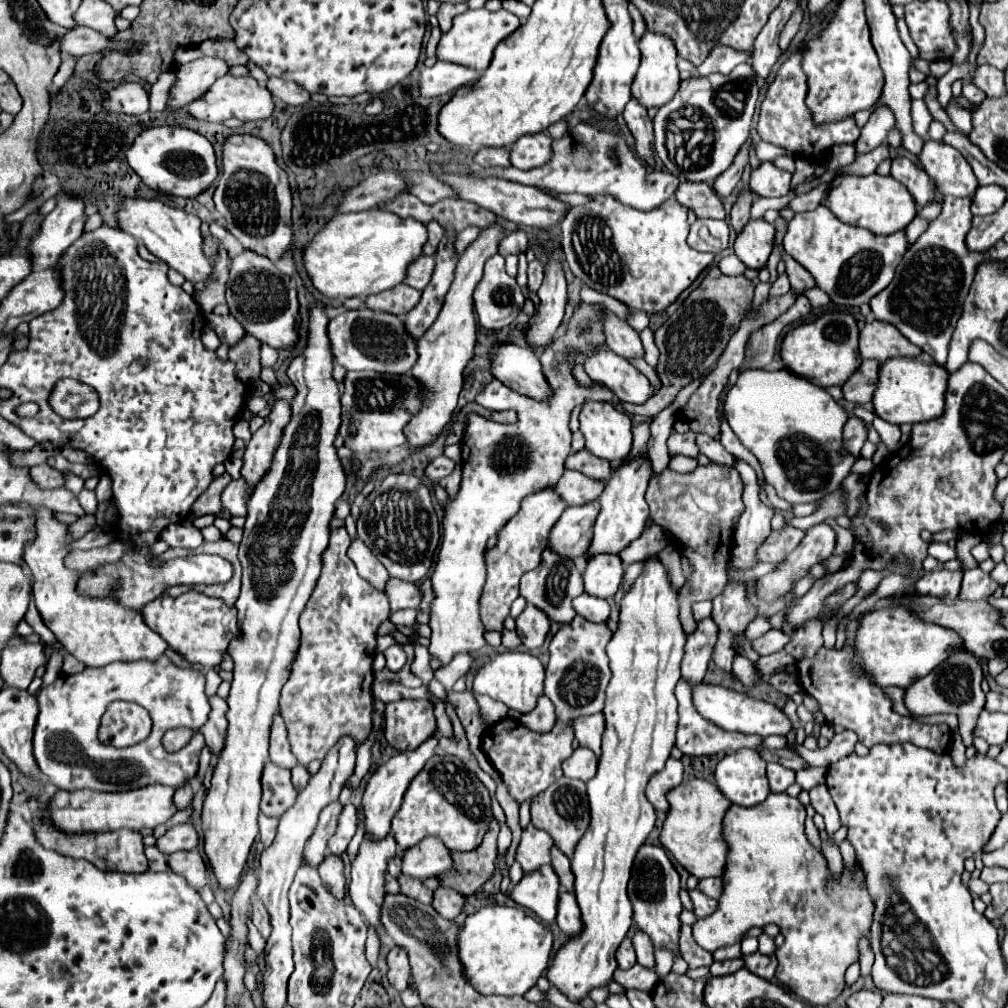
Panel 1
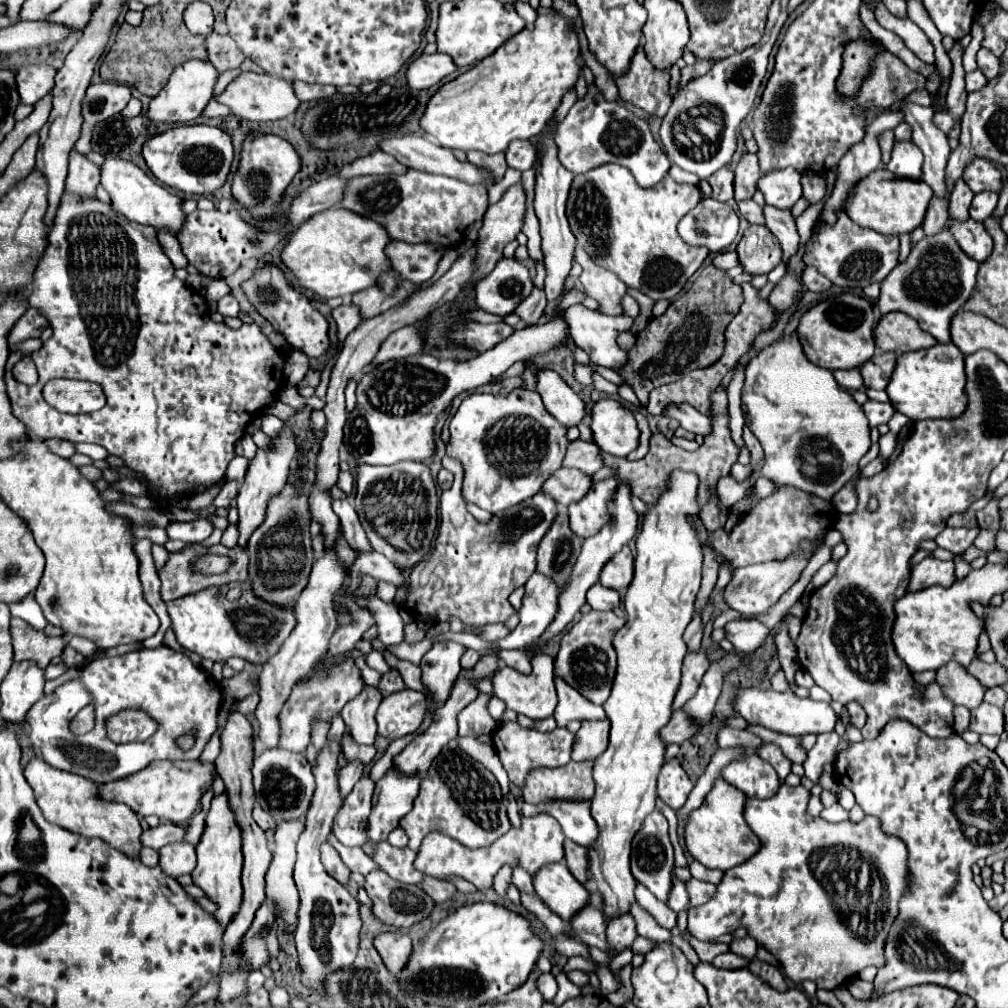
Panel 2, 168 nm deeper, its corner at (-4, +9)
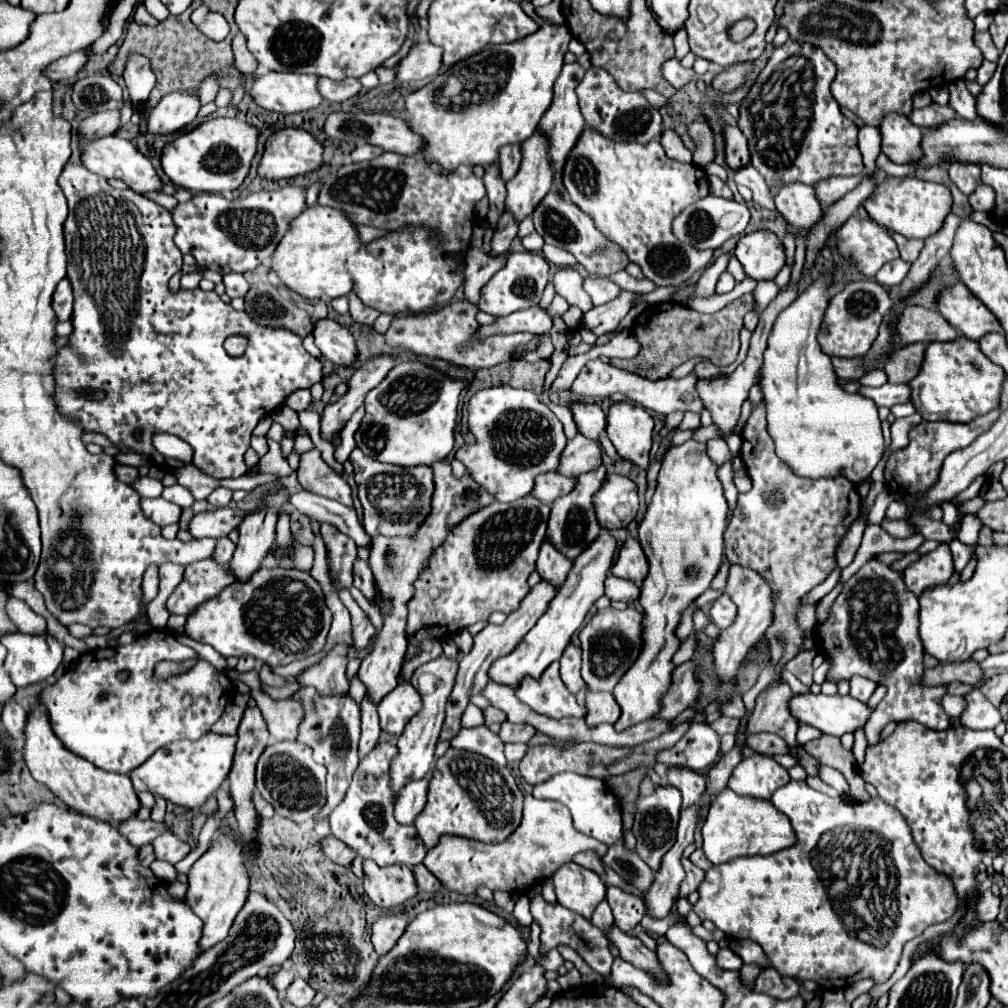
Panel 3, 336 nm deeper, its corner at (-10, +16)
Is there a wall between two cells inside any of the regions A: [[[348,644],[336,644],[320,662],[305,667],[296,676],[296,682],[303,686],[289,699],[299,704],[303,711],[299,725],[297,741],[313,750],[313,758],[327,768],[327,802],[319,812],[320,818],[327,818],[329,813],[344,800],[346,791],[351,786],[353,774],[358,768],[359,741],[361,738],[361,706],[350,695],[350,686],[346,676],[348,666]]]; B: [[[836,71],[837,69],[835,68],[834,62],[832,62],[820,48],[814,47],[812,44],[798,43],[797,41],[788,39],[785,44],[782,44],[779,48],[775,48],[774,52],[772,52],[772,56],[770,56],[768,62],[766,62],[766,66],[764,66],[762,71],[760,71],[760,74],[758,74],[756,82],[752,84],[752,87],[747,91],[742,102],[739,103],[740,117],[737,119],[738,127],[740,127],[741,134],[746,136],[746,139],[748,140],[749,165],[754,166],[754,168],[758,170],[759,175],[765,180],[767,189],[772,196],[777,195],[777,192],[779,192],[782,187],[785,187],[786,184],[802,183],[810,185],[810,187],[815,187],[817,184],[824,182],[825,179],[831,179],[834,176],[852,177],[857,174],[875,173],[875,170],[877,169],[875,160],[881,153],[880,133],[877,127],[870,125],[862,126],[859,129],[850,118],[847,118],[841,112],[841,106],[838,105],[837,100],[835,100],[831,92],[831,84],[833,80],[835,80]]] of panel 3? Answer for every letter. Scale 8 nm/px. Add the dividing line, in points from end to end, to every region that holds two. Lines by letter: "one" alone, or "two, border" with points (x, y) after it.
A: two, border (303, 687), (305, 685), (312, 685), (325, 693), (347, 691)
B: two, border (859, 129), (857, 131), (857, 148), (861, 154), (865, 172)

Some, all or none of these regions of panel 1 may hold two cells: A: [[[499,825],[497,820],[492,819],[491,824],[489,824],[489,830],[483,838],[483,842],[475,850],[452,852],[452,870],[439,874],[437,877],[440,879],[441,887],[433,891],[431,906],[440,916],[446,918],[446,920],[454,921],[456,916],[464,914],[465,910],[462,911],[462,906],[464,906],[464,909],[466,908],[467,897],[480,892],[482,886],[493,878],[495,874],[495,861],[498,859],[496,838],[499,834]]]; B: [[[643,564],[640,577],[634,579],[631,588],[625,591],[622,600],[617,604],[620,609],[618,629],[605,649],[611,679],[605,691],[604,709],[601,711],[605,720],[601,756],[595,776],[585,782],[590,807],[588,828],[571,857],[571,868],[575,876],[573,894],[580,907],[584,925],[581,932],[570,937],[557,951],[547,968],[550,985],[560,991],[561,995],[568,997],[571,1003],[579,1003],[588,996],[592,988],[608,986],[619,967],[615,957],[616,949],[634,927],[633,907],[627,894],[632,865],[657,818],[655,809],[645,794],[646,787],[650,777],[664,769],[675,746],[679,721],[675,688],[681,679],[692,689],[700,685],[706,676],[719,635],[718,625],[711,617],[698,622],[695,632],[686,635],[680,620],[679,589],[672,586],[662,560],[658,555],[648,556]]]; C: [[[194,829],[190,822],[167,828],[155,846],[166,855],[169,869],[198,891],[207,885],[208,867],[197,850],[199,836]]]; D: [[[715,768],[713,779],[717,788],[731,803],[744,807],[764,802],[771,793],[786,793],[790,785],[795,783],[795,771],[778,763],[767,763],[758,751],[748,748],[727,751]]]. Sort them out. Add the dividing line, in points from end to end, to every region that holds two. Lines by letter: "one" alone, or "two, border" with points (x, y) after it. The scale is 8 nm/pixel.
A: two, border (441, 887), (451, 887), (466, 897)
B: two, border (687, 635), (680, 663), (681, 678)
C: two, border (196, 849), (174, 851), (166, 856)
D: two, border (767, 763), (765, 770), (771, 792)

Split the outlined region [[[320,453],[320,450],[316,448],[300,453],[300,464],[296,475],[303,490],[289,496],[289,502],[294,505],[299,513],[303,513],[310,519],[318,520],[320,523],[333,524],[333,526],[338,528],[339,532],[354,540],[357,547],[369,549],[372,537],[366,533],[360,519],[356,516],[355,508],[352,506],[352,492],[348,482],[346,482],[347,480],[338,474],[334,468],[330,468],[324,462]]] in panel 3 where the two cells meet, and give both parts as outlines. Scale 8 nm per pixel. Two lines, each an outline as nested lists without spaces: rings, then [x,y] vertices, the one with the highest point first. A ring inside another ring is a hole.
[[[316,448],[300,453],[300,464],[296,472],[300,486],[313,494],[331,498],[341,504],[353,505],[347,480],[334,468],[330,468],[320,453]]]
[[[304,489],[289,496],[289,502],[299,513],[303,513],[310,519],[318,520],[320,523],[333,524],[339,532],[354,540],[357,547],[369,549],[372,537],[362,527],[352,505],[341,504],[336,500],[313,494]]]

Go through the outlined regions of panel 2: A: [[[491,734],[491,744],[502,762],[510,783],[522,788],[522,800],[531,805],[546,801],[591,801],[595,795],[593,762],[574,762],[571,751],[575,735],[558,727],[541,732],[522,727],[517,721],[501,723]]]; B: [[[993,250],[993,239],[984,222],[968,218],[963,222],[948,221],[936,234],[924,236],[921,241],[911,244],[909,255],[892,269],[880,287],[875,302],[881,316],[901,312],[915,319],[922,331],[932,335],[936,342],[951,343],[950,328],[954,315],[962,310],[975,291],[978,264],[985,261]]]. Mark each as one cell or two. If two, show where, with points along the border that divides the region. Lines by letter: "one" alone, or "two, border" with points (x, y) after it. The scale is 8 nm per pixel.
A: two, border (570, 759), (561, 766), (543, 767), (533, 770), (527, 776), (522, 788)
B: two, border (949, 221), (950, 231), (960, 248), (977, 264)

